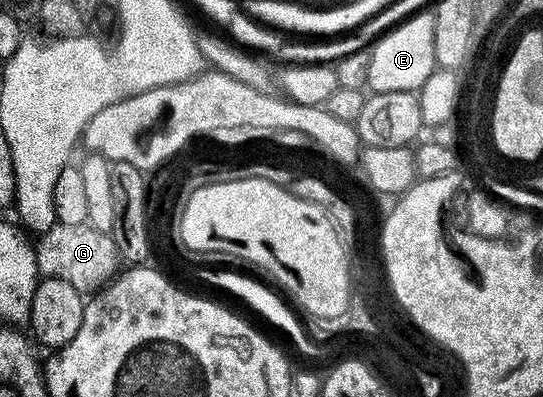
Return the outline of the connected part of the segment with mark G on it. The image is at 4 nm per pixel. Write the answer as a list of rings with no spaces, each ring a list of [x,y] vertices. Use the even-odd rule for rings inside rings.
[[[87,222],[79,226],[67,226],[66,224],[52,224],[49,229],[40,233],[36,241],[35,251],[37,254],[37,271],[45,278],[59,278],[63,282],[71,282],[75,290],[82,294],[96,294],[114,279],[122,271],[123,261],[121,252],[117,249],[117,243],[113,241],[112,235],[103,230],[95,230]]]

